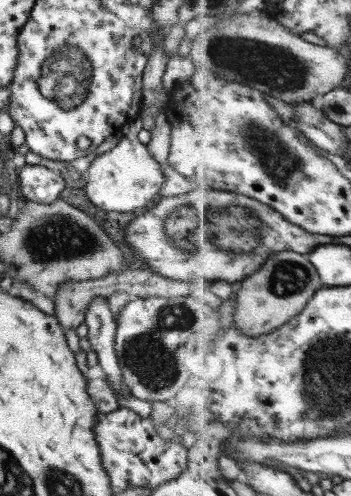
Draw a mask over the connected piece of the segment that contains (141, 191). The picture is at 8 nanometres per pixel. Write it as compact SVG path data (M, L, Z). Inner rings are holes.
M130 133L130 137L118 134L118 142L110 150L96 156L86 170L86 184L82 186L86 199L102 211L132 211L144 207L152 201L160 186L164 182L164 175L160 165L146 150L146 145L138 142L137 137Z

